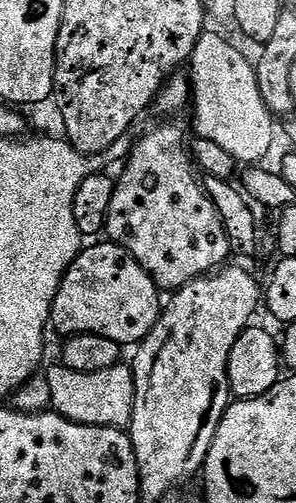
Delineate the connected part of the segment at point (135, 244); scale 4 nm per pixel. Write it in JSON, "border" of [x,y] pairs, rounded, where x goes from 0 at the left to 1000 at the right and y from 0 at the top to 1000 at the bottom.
{"border":[[[534,250],[470,272],[439,312],[419,322],[426,340],[395,356],[378,406],[365,406],[355,471],[412,489],[520,551],[551,579],[584,581],[605,569],[686,551],[747,531],[780,503],[764,455],[750,451],[730,406],[696,388],[672,340],[639,296],[615,298],[615,258],[601,250]]]}

